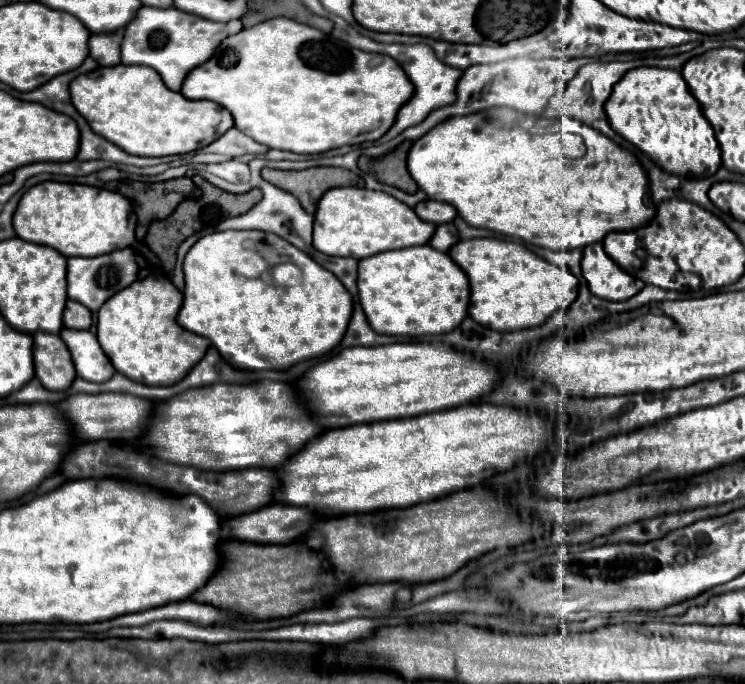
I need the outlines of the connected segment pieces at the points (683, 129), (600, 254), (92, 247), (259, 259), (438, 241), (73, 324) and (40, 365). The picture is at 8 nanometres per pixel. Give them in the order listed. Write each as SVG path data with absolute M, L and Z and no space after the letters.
M640 67L616 83L606 107L612 129L634 143L664 171L684 177L708 177L722 165L722 153L712 125L690 93L680 71Z
M602 243L584 247L582 275L588 281L590 291L608 301L626 301L644 287L644 283L640 279L622 271L606 255Z
M44 181L36 187L32 187L18 203L16 215L14 215L14 229L16 235L24 241L48 245L56 251L60 251L66 257L96 257L104 255L108 251L124 249L124 247L138 247L134 239L136 229L136 215L132 209L132 203L120 195L106 189L90 187L90 185L78 185L78 183L58 183L58 181Z
M222 231L198 239L184 259L184 275L184 305L178 323L210 339L220 355L230 363L234 361L232 365L238 369L288 369L300 361L320 357L340 343L352 317L352 295L348 297L338 277L270 231Z
M444 223L444 225L438 225L434 237L430 239L430 247L438 249L438 251L448 251L454 243L458 243L460 237L458 237L458 229L454 223Z
M68 301L62 321L64 321L64 327L68 329L88 329L92 325L92 313L82 303Z
M34 333L34 369L40 383L52 391L66 391L76 379L70 351L56 333Z

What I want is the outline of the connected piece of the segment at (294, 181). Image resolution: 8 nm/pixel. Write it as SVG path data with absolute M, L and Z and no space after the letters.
M312 167L304 171L278 171L278 187L296 195L300 205L314 215L320 197L340 185L354 185L354 173L340 167Z

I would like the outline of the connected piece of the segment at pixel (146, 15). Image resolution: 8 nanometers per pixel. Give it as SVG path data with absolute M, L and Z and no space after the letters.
M140 7L136 11L136 17L126 25L122 41L122 63L152 67L162 75L168 89L180 91L188 71L198 67L200 63L206 63L212 57L212 51L220 45L220 39L238 33L240 29L242 29L240 19L228 23L214 23L174 7L170 9Z

